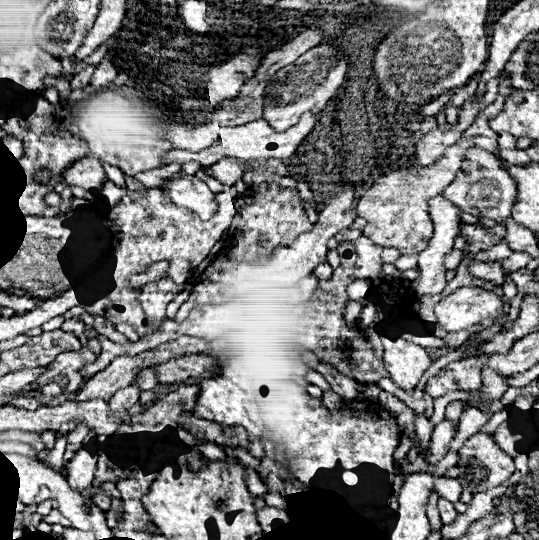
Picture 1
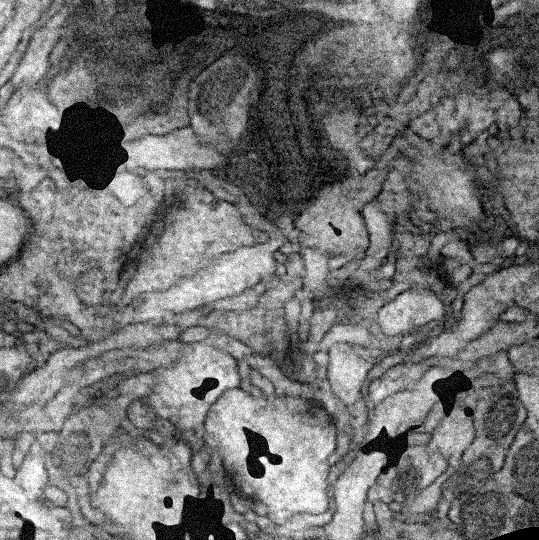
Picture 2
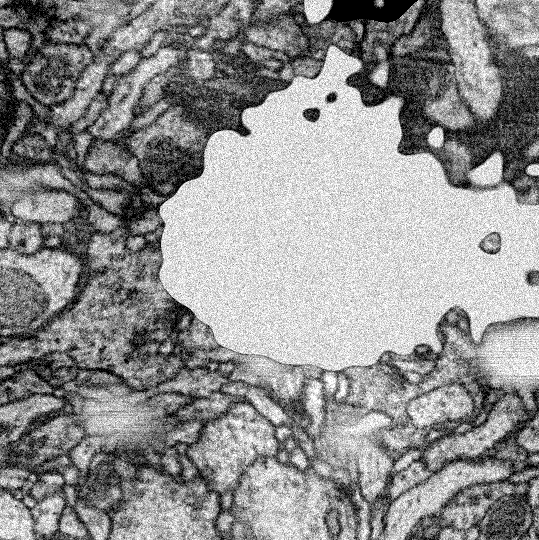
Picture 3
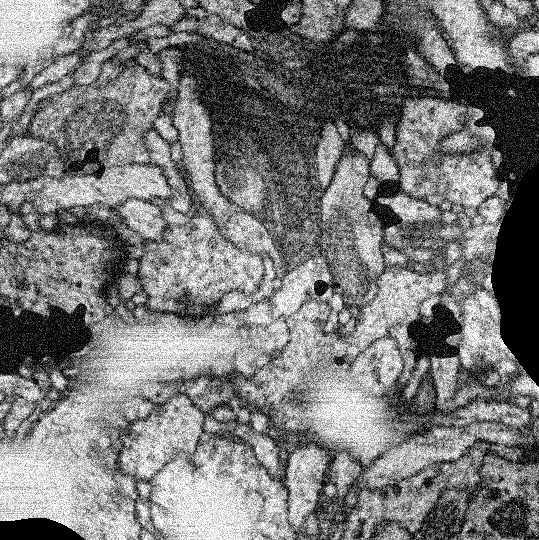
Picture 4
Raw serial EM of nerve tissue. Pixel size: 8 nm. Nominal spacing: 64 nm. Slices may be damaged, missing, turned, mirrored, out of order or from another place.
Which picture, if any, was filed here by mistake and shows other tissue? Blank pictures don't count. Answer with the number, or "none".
none

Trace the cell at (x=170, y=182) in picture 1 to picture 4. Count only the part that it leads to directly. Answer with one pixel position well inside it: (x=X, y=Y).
(x=141, y=217)

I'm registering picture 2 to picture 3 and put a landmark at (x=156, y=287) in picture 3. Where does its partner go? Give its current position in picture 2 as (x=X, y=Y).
(x=95, y=236)

